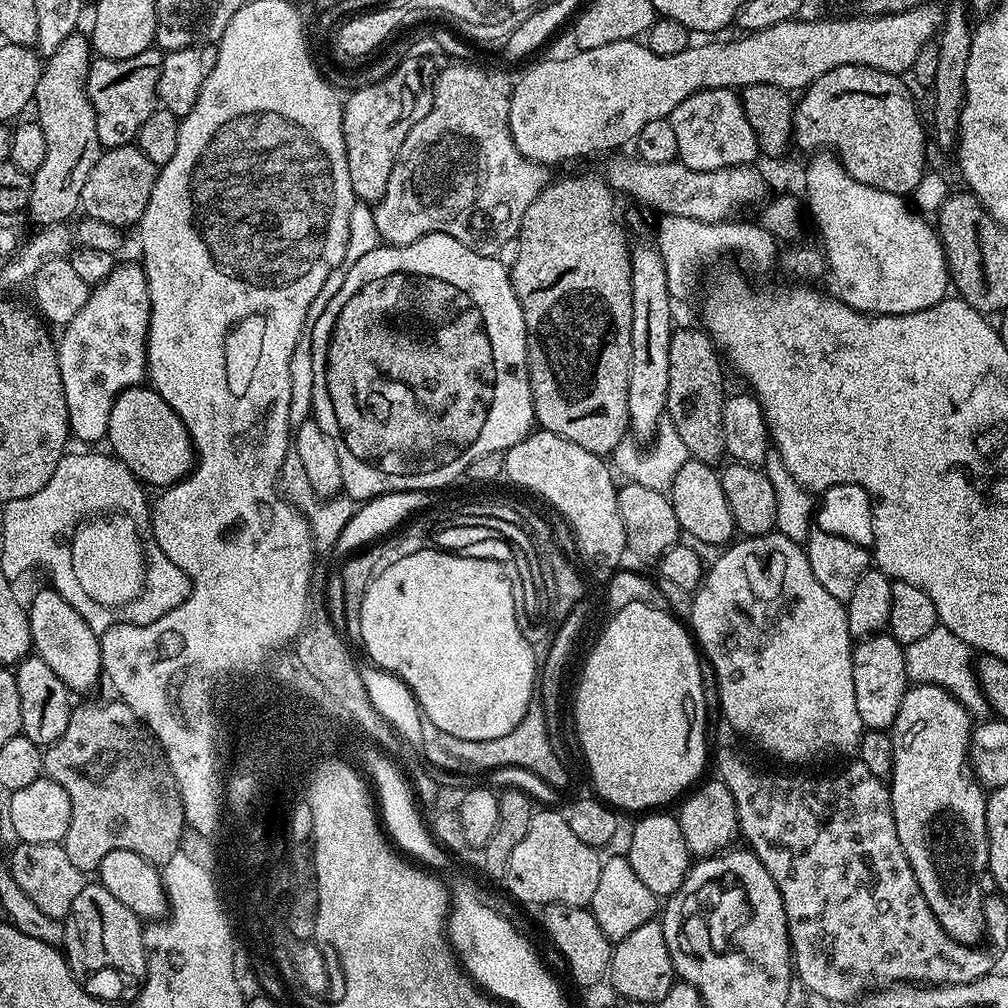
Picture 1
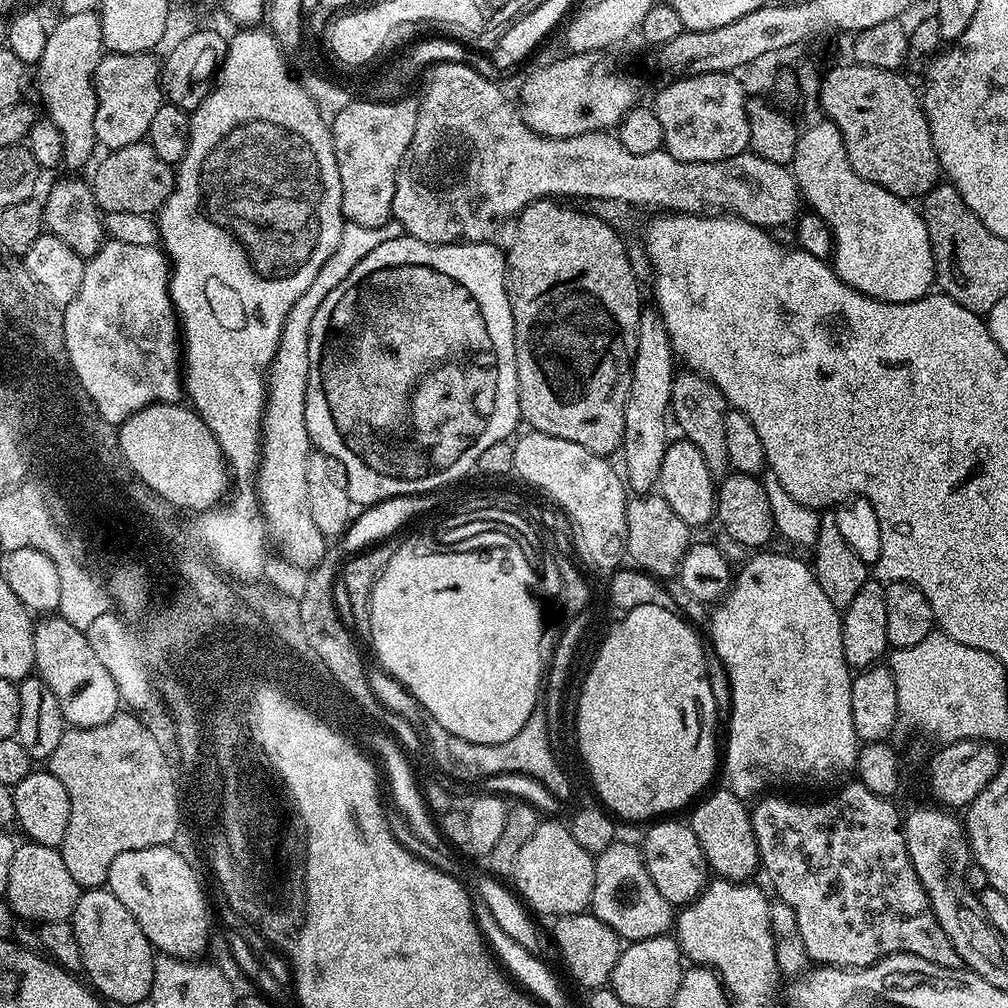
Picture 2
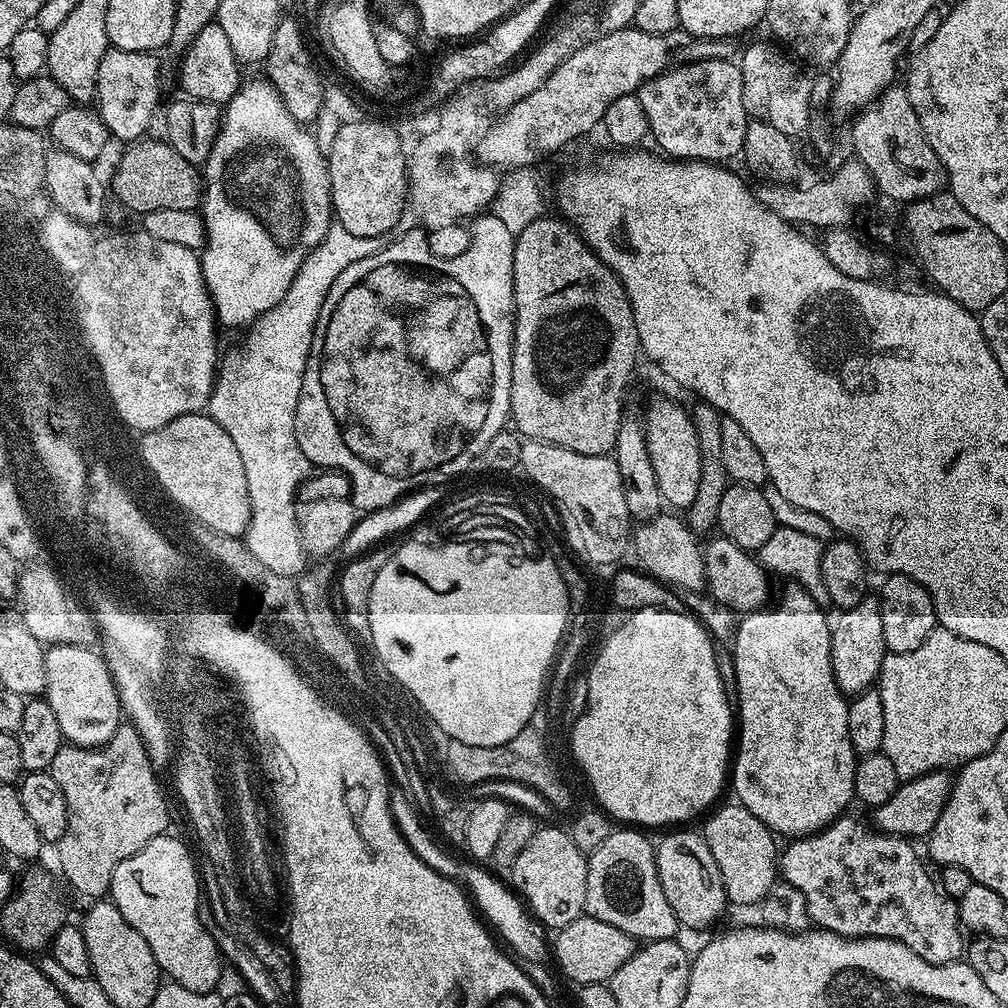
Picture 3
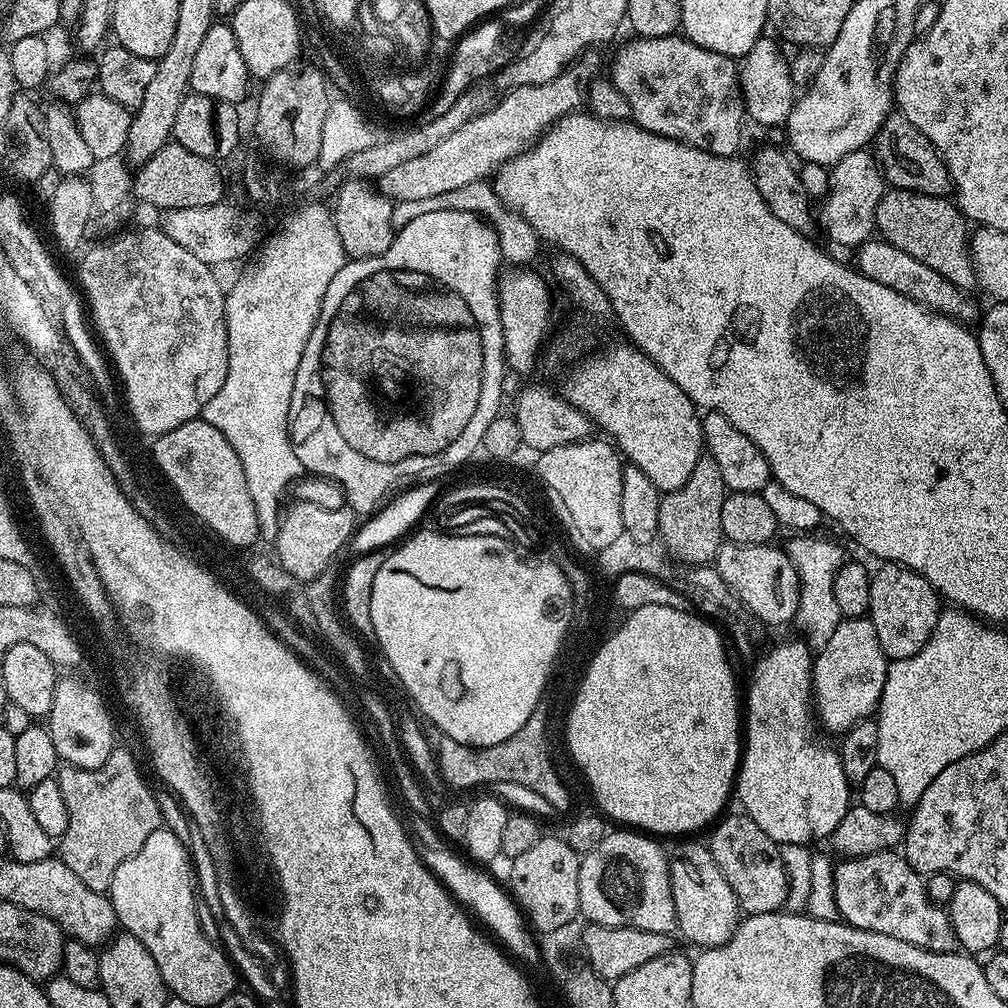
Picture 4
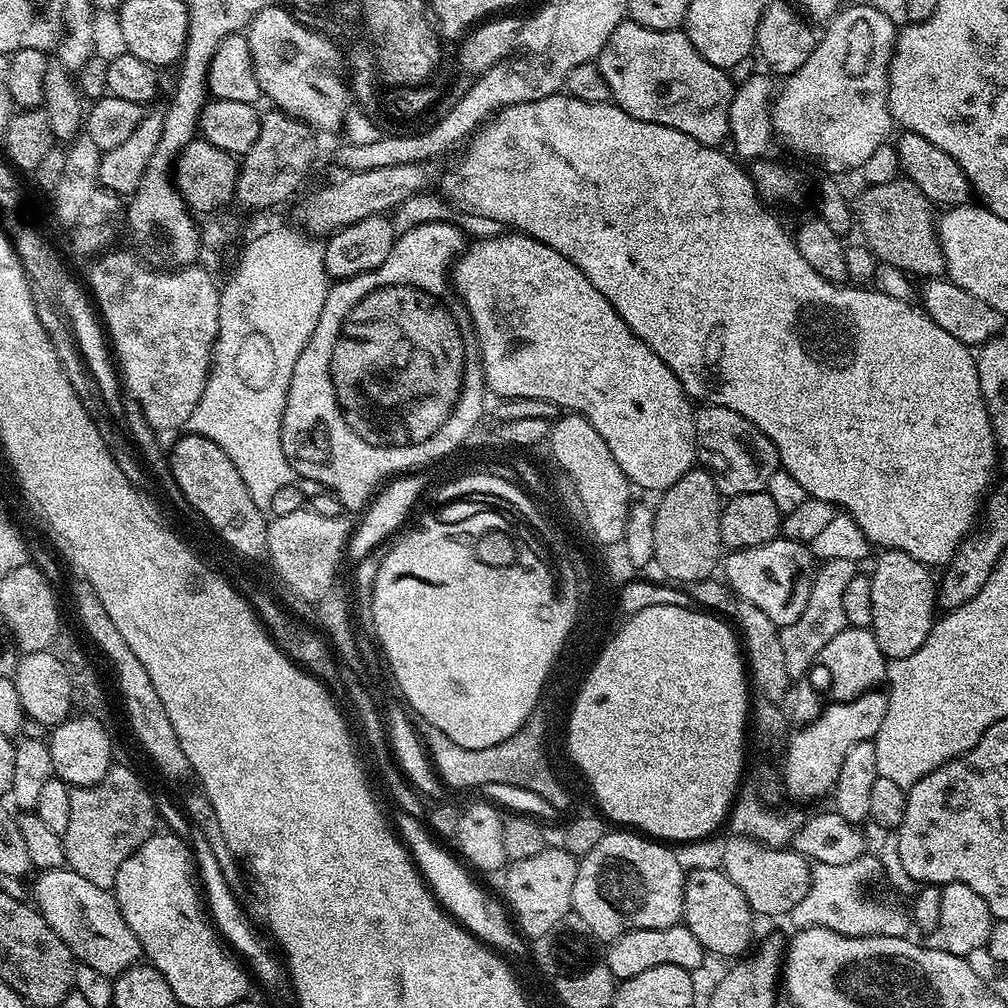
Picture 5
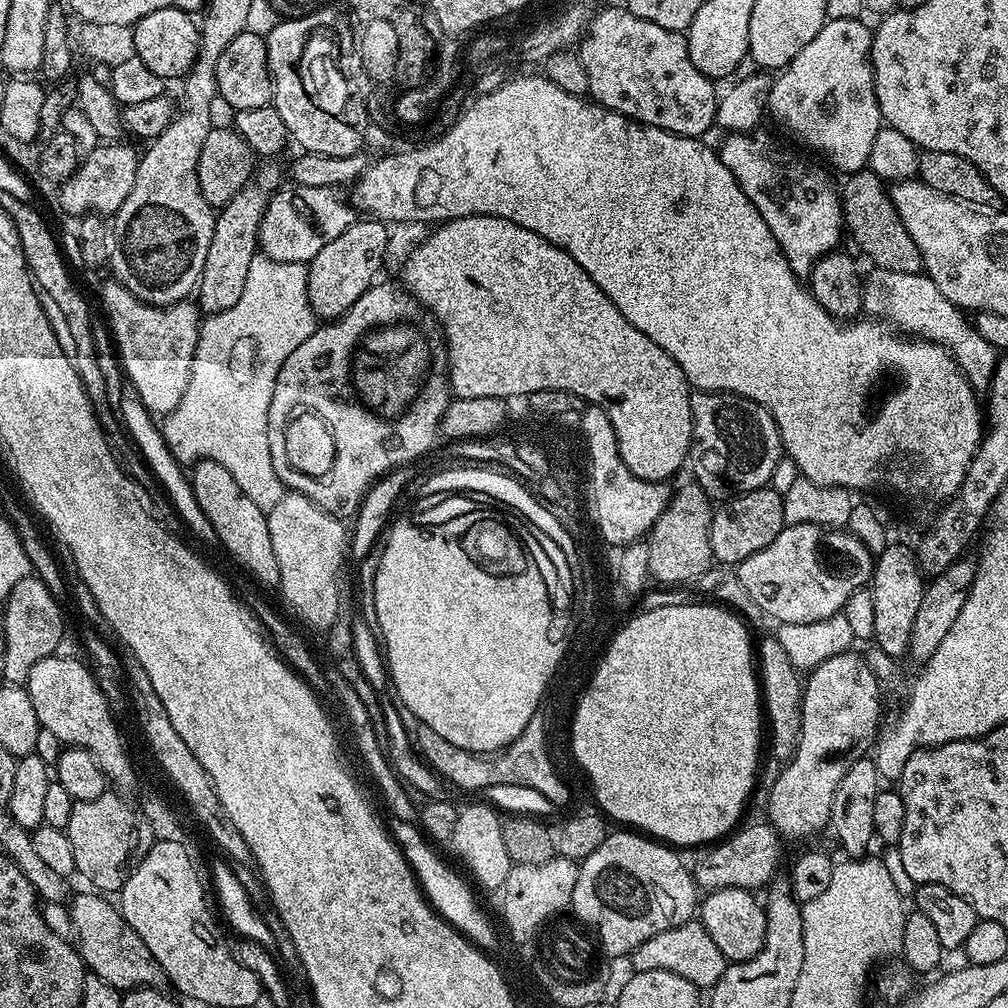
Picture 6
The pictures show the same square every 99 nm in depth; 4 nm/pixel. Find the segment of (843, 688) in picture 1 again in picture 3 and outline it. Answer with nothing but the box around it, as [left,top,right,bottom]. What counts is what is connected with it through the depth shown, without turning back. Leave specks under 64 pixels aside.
[730,582,858,838]

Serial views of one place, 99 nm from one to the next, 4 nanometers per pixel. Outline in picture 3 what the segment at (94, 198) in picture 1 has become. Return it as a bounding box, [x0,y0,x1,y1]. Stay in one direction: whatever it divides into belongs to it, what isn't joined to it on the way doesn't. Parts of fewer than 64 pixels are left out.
[110,139,202,214]

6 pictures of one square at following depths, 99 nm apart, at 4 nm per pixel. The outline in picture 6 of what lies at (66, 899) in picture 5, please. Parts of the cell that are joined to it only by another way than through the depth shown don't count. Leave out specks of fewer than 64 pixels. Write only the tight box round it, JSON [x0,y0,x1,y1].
[70,891,166,990]

